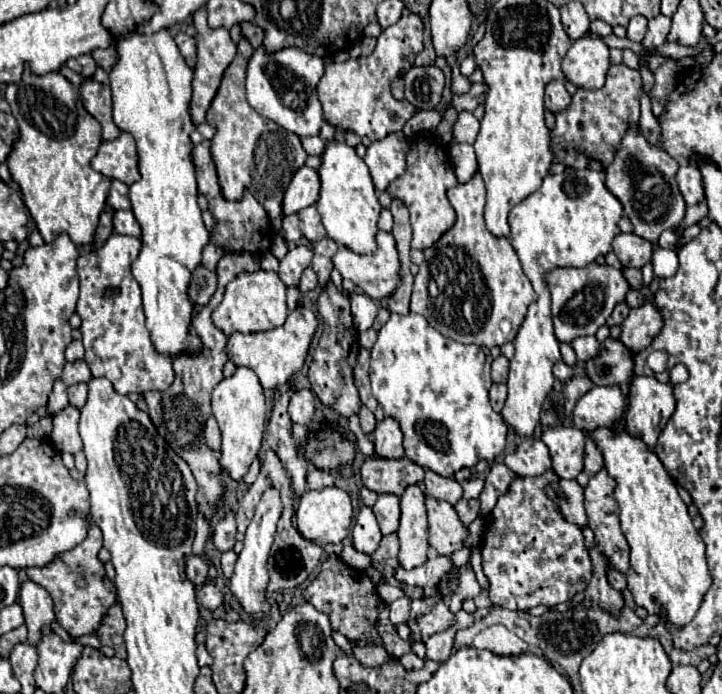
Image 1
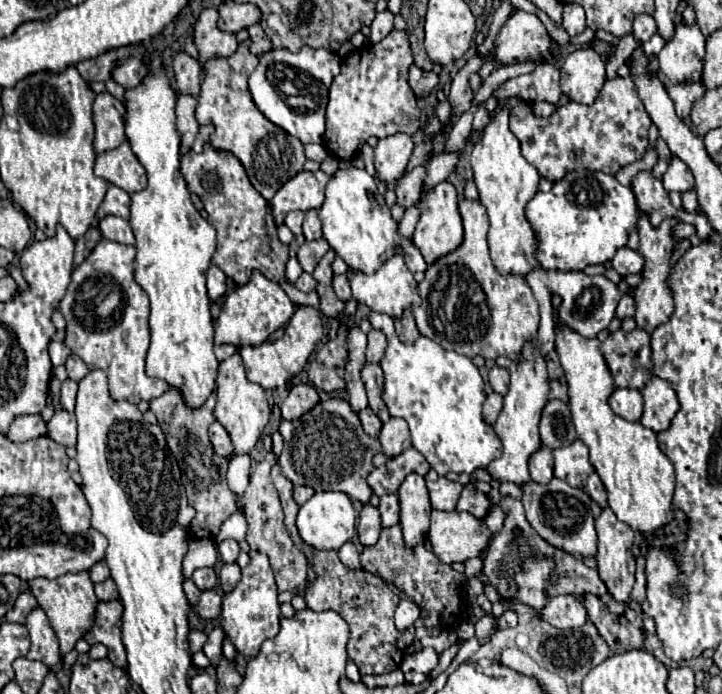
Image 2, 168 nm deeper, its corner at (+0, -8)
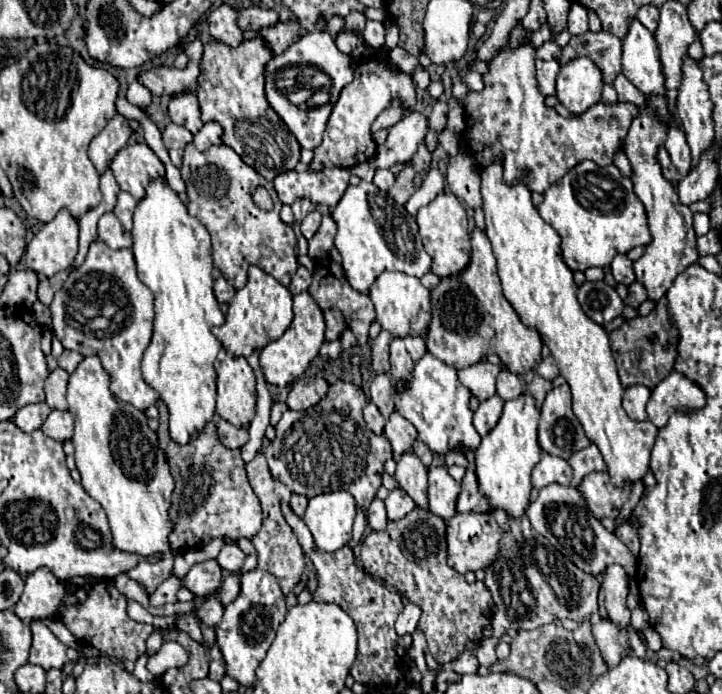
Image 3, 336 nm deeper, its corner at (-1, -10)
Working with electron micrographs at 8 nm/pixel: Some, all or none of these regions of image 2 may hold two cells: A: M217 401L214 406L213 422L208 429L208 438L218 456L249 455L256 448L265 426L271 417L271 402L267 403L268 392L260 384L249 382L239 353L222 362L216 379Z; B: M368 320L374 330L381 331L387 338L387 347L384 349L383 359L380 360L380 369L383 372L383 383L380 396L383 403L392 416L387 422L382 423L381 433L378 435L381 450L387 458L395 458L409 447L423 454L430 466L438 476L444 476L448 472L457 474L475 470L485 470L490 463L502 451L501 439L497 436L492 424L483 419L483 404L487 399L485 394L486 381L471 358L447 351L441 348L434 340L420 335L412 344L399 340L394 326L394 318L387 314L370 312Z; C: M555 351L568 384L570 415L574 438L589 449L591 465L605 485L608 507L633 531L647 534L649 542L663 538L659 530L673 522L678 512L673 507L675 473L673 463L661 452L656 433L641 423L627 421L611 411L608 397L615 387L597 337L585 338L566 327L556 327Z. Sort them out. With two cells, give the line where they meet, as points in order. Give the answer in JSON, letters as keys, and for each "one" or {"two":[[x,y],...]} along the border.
{"A":{"two":[[216,421],[227,432],[231,443],[232,455]]},"B":{"two":[[392,417],[399,417],[407,424],[411,446]]},"C":"one"}

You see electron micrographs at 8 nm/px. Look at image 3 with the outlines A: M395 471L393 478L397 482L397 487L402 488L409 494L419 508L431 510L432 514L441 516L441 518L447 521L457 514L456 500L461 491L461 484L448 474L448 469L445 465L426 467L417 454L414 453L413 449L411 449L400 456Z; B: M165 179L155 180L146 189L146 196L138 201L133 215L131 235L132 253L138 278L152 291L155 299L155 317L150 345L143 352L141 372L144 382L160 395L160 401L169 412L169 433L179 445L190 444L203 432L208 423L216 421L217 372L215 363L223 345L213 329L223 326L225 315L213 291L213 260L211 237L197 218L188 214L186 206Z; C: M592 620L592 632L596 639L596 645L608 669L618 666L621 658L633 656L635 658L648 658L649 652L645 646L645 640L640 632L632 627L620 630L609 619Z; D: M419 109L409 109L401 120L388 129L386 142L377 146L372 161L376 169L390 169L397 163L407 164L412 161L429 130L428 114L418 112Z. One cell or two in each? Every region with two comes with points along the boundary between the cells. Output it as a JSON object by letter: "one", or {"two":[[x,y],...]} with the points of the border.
{"A":{"two":[[429,467],[426,474],[427,508]]},"B":"one","C":"one","D":"one"}

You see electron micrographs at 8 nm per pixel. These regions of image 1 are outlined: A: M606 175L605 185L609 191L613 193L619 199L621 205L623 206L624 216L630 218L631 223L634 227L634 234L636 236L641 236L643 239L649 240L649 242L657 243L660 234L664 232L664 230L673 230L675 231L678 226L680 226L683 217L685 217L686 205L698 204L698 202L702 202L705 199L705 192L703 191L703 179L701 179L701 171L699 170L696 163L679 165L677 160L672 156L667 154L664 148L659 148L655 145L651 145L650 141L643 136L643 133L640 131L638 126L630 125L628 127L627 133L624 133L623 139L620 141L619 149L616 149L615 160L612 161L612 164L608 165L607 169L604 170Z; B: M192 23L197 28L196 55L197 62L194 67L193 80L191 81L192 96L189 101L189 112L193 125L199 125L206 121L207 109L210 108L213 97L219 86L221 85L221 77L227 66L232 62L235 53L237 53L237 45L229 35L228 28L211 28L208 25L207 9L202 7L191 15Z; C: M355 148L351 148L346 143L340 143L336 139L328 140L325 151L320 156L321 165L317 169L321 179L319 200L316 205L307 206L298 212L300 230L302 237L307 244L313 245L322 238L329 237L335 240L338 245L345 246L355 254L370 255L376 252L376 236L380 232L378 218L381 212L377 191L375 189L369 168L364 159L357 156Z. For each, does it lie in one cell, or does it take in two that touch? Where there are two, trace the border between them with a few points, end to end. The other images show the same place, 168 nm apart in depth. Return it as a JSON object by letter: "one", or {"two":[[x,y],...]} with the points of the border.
{"A":{"two":[[680,165],[674,173],[674,180],[686,204]]},"B":"one","C":{"two":[[316,205],[315,207],[320,215],[326,236]]}}

